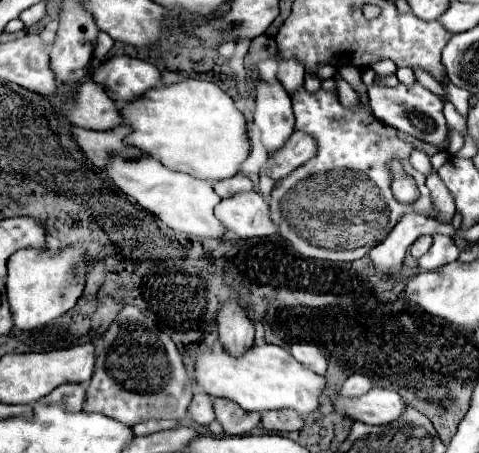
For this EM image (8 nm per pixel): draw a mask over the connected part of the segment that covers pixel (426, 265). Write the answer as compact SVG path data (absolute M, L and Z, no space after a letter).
M435 232L432 237L431 248L418 259L418 267L421 270L437 270L437 268L441 268L449 262L455 262L459 258L459 248L455 246L451 236Z

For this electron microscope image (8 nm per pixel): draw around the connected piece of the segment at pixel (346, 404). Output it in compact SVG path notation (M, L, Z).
M371 388L371 392L351 400L335 396L333 404L343 414L365 424L389 424L397 420L409 406L397 392L385 388Z

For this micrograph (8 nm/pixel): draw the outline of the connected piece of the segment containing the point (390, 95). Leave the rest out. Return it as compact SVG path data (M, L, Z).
M371 68L363 70L361 78L369 86L369 106L377 120L381 120L385 124L393 124L395 128L405 130L407 134L421 138L427 144L441 144L445 140L447 124L443 118L443 100L439 96L435 96L431 90L423 88L419 82L413 82L411 86L399 82L395 88L381 88L381 86L373 84L375 74Z

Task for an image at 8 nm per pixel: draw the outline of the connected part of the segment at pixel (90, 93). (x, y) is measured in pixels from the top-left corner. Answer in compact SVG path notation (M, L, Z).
M85 80L77 88L73 102L63 106L65 116L71 124L89 130L111 130L123 122L119 104L113 102L101 84Z

